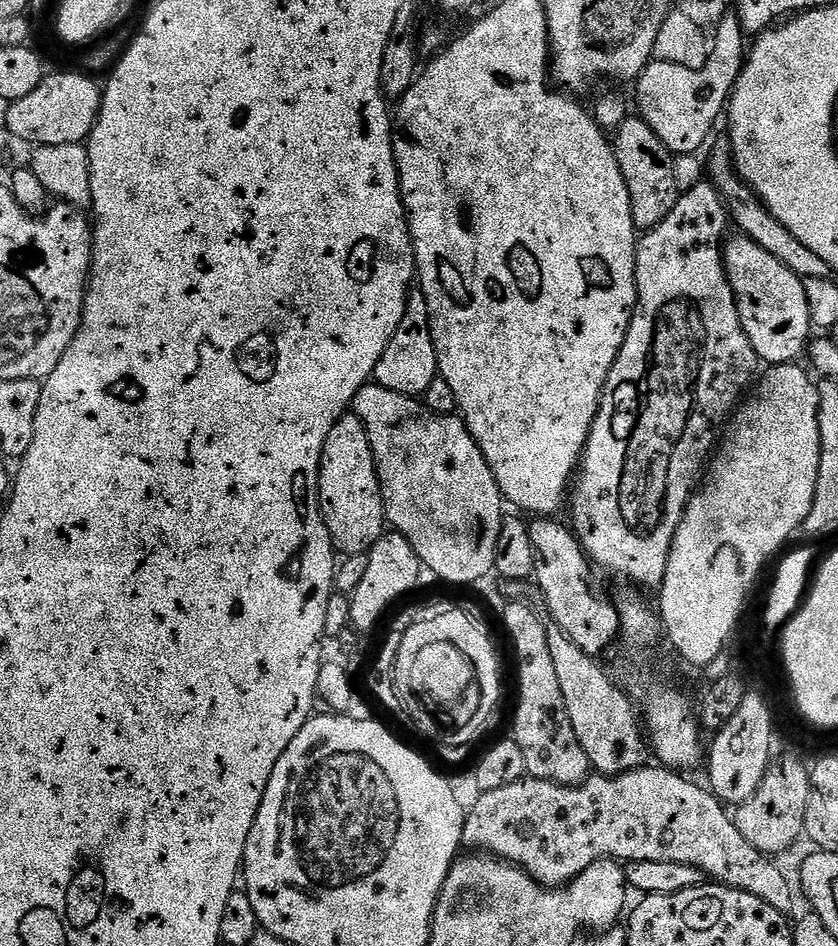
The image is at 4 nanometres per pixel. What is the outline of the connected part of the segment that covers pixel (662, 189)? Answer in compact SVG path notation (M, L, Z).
M641 118L626 119L620 128L615 129L614 147L618 166L622 170L622 178L626 178L626 190L630 190L630 210L634 218L634 226L641 233L649 232L654 226L658 226L658 222L662 222L662 218L666 218L666 214L670 214L670 210L674 210L680 197L677 179L674 178L674 155Z

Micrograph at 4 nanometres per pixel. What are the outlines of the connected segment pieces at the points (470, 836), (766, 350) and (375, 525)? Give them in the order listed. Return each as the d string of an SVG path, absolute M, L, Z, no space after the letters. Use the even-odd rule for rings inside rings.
M645 766L643 768L635 768L629 772L622 773L621 776L592 774L589 775L584 783L575 784L574 786L546 782L542 778L525 775L523 780L510 782L510 786L498 786L498 790L480 792L479 795L477 795L477 800L473 802L472 808L470 804L464 818L463 847L468 850L479 850L481 853L498 856L502 860L510 861L511 864L517 864L522 871L530 873L539 884L544 885L545 889L548 890L563 888L564 885L571 882L575 876L581 876L589 866L599 860L615 858L617 861L624 862L631 848L660 848L658 856L661 860L681 860L683 864L692 864L698 870L702 870L705 877L711 878L717 884L724 884L728 888L737 888L746 894L754 894L754 898L762 898L762 902L770 902L770 906L774 906L774 910L785 914L791 913L791 882L784 877L783 870L776 865L777 861L773 859L773 857L765 856L764 853L759 852L757 848L750 846L750 842L746 842L746 838L742 838L735 819L730 815L729 809L725 807L721 800L712 795L707 787L699 788L694 781L687 780L687 778L684 777L687 775L663 766L655 767L656 768Z
M734 236L724 246L724 269L728 284L736 295L742 330L746 330L750 346L754 346L757 357L763 363L765 360L768 366L799 361L803 352L805 355L814 332L810 306L806 306L804 281L794 274L794 270L782 266L774 254L766 254L766 250L748 236Z
M353 414L344 415L326 438L320 459L320 512L337 553L344 556L367 554L385 535L386 521L374 454L366 426Z

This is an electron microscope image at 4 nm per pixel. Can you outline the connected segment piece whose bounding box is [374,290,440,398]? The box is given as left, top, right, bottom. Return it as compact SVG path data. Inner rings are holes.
M419 290L409 291L406 314L402 314L402 322L398 322L398 330L394 330L390 346L386 346L386 350L382 350L382 358L378 358L378 366L374 373L375 383L381 384L388 391L420 398L434 382L439 370L426 298Z

